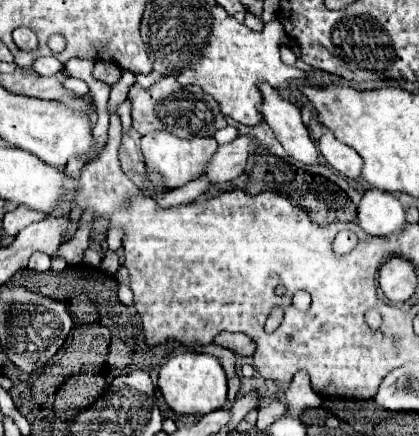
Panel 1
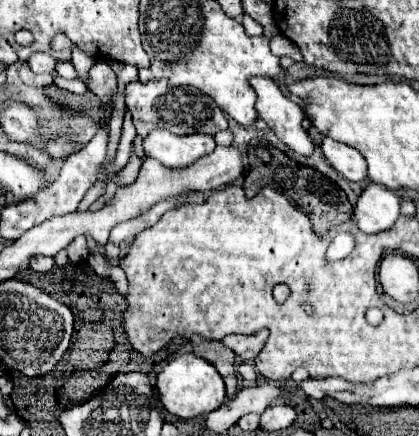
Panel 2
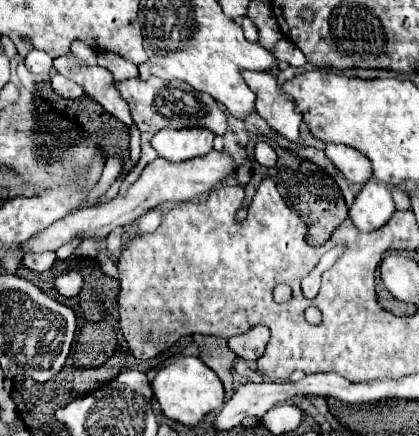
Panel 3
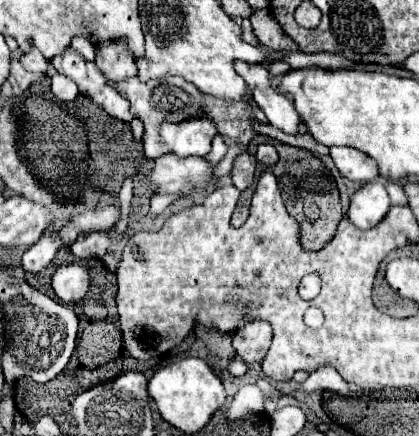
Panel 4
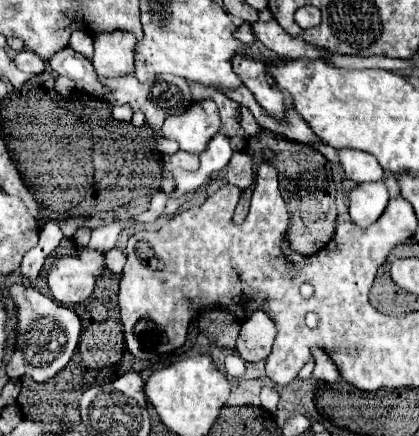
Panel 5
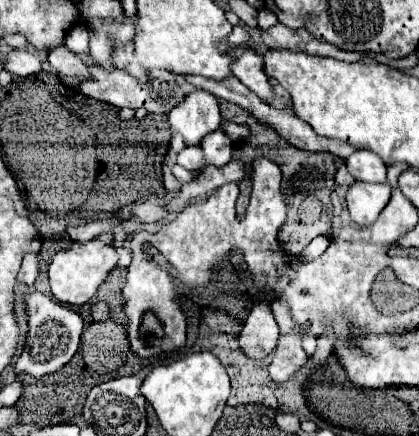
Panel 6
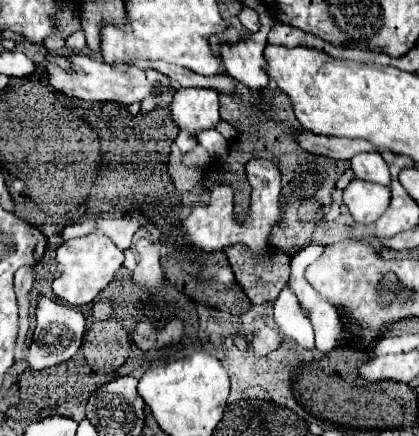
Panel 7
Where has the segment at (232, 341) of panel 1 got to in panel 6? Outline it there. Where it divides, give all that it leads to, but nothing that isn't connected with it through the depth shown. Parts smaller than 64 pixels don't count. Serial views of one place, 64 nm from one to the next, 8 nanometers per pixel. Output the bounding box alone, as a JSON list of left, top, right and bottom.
[238,302,280,360]

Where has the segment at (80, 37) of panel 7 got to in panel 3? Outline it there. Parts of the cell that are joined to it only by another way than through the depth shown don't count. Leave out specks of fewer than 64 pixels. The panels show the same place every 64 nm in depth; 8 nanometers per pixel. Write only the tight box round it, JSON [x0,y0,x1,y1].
[72,42,96,66]

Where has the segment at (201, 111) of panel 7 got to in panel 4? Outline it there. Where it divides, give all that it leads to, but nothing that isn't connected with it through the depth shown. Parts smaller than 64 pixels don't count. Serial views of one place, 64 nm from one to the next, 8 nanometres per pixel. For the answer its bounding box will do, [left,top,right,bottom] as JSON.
[162,120,218,156]

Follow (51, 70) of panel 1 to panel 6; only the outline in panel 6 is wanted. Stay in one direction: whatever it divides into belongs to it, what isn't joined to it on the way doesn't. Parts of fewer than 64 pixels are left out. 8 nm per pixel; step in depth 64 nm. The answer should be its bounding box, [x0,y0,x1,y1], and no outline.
[4,50,42,76]

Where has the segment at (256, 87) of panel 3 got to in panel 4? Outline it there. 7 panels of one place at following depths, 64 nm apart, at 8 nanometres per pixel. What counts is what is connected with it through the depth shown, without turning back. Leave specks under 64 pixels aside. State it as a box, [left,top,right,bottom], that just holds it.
[236,62,300,134]

